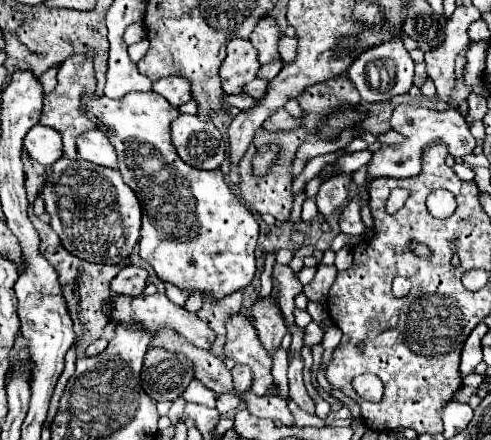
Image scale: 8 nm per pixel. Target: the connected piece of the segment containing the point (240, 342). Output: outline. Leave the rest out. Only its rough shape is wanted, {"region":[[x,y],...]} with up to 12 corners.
{"region":[[248,316],[226,322],[226,358],[252,370],[250,390],[264,396],[272,384],[266,354]]}

